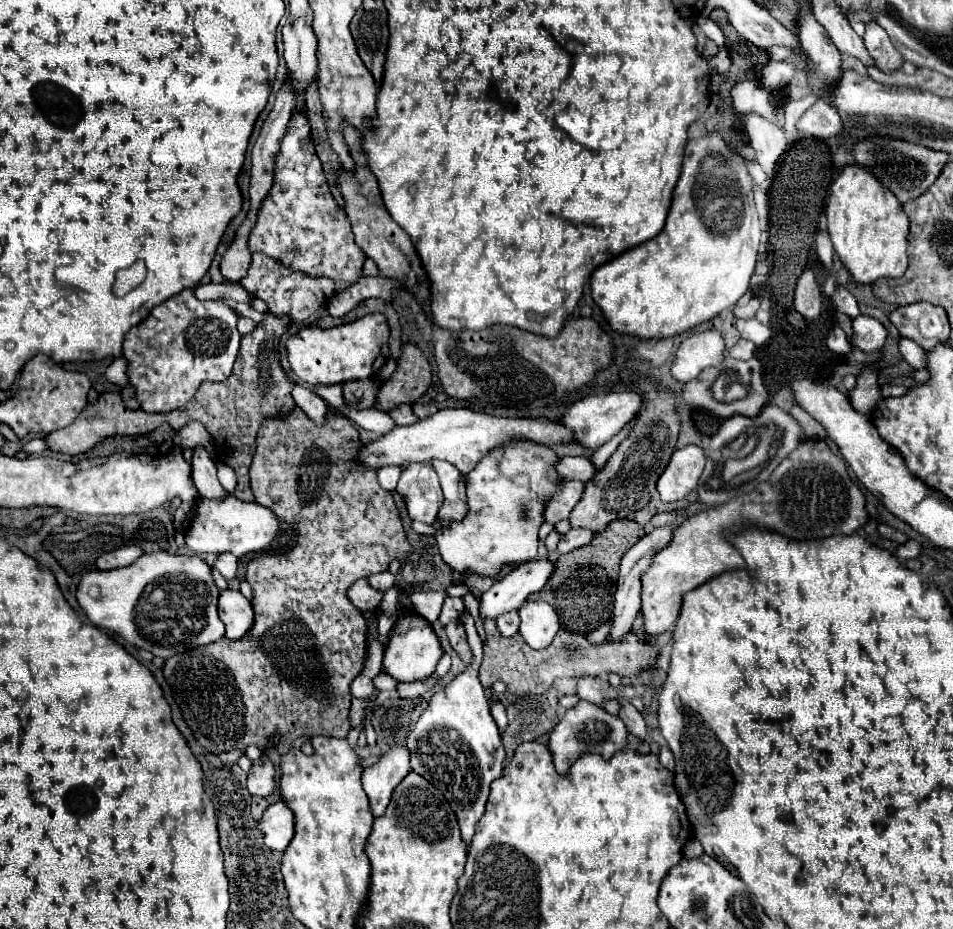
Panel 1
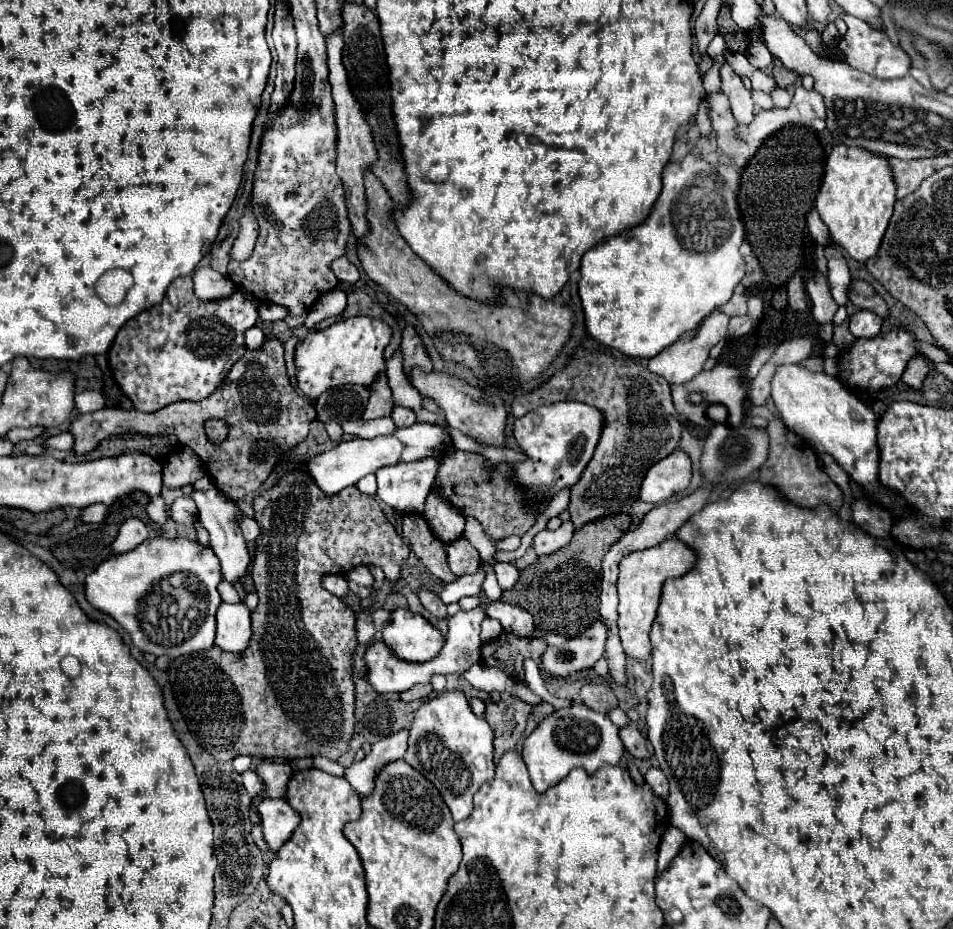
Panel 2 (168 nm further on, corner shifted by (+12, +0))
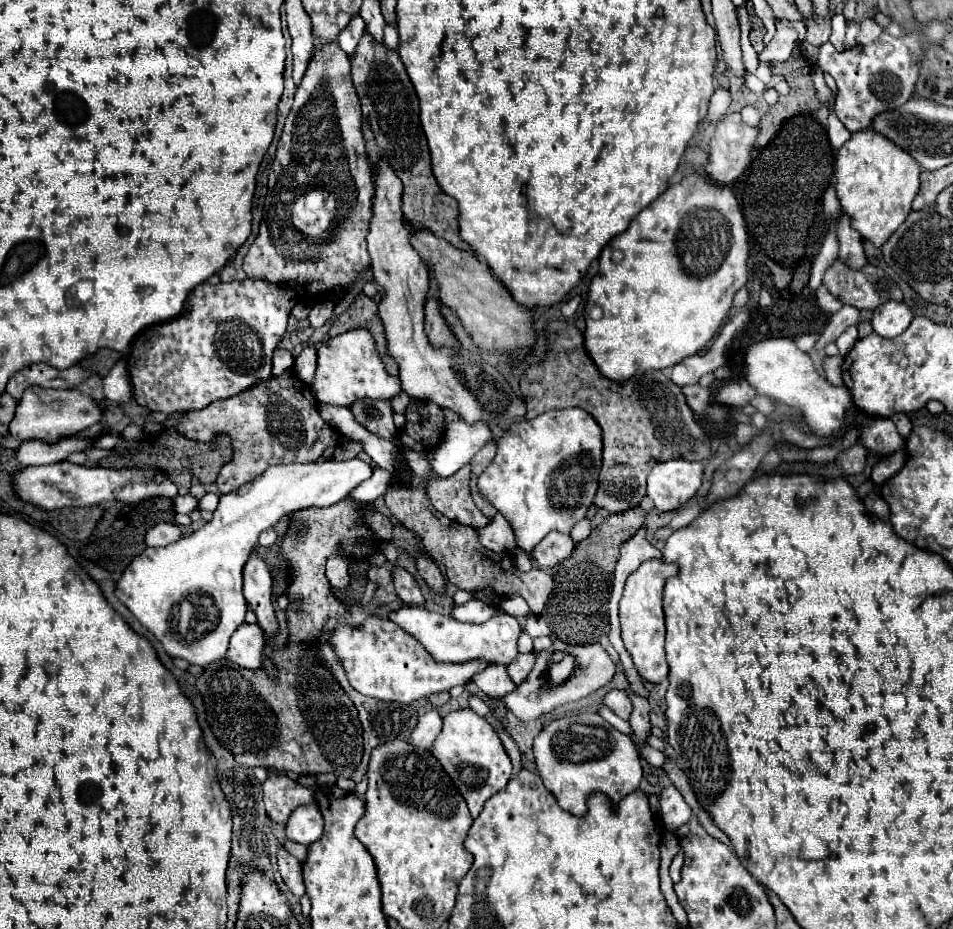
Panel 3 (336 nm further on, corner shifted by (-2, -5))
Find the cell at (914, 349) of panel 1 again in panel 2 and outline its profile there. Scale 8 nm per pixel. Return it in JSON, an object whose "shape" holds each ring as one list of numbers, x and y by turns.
{"shape":[[913,359,909,365,907,365,907,371,903,373,903,379,905,379,905,383,907,385,911,385,909,381,913,381,913,389,919,389,921,387,921,383,923,383,923,379,927,377,927,371,929,371,929,367,927,367,927,361,925,359]]}

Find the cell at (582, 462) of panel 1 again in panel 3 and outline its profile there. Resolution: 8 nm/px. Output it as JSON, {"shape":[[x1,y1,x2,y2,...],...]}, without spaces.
{"shape":[[495,514,495,518,479,530,479,542,489,548,491,552,509,552,515,544,515,534,509,528,509,522,503,518,503,514]]}

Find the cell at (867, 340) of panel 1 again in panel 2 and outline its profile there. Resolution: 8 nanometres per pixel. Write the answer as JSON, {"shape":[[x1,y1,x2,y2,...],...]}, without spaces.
{"shape":[[865,309,865,311,857,311,853,317,851,317,851,323,849,323,849,329,855,337,865,337,865,339,871,339,875,337,879,331,881,331,881,325,883,325,883,319,879,315,875,315,873,311]]}

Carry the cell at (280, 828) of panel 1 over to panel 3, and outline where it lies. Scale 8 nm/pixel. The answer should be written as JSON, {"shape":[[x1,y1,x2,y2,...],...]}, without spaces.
{"shape":[[317,804,309,806,297,806,297,810,291,812,291,818,285,824,287,838,299,844,313,844,323,834,323,816,317,808]]}

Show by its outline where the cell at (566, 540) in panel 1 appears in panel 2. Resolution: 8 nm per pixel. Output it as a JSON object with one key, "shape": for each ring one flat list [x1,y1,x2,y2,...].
{"shape":[[565,521,559,529,555,531,541,531,535,535,533,539,533,549,535,553,541,557,541,555,549,555,549,553,555,553,557,549,561,549,563,545,567,545,573,537,573,531,575,531,575,525,571,521]]}

